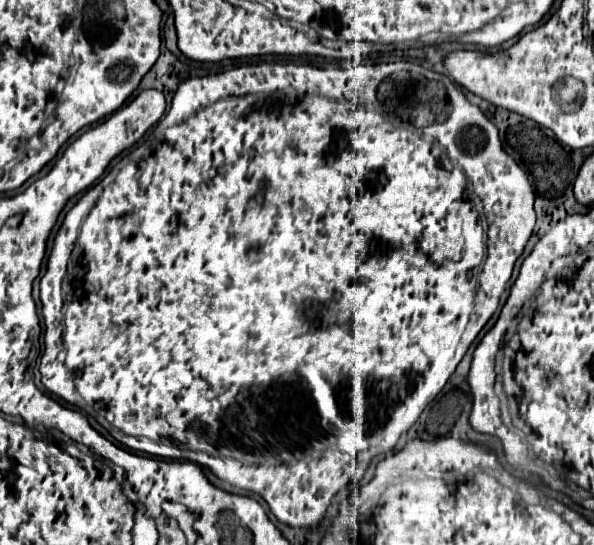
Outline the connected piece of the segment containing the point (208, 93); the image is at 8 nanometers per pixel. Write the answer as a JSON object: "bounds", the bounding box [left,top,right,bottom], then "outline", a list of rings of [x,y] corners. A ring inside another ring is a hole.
{"bounds":[39,63,535,529],"outline":[[[267,63],[267,71],[223,71],[217,75],[187,79],[177,87],[167,117],[155,127],[151,137],[147,137],[145,143],[141,147],[137,147],[135,151],[131,151],[127,157],[117,167],[113,167],[101,183],[89,188],[76,205],[69,209],[69,213],[63,219],[63,225],[59,227],[59,231],[53,239],[51,255],[47,259],[47,273],[41,277],[41,303],[43,303],[43,319],[45,319],[45,353],[43,353],[41,365],[39,365],[41,383],[45,385],[47,391],[59,395],[61,399],[69,401],[71,405],[77,405],[79,409],[87,411],[89,415],[93,413],[99,419],[103,417],[109,425],[113,425],[113,429],[111,429],[113,437],[117,441],[121,441],[123,445],[127,445],[129,449],[145,451],[145,453],[162,459],[193,461],[197,465],[209,467],[221,480],[224,491],[254,499],[259,497],[267,501],[271,513],[277,517],[279,523],[285,523],[289,527],[307,527],[307,529],[317,527],[321,523],[321,519],[327,515],[327,511],[331,507],[331,499],[349,483],[359,483],[363,479],[371,459],[379,453],[391,451],[395,447],[395,443],[399,441],[401,433],[405,433],[419,419],[423,409],[445,387],[447,379],[451,377],[451,373],[459,365],[461,357],[465,355],[465,351],[469,349],[473,339],[479,335],[479,331],[485,327],[485,323],[497,311],[497,305],[499,305],[499,299],[505,291],[505,285],[511,279],[513,265],[515,265],[517,257],[523,253],[523,247],[533,233],[533,225],[535,225],[533,183],[529,181],[523,167],[507,151],[503,151],[503,143],[499,139],[497,127],[481,113],[481,109],[477,105],[471,105],[467,101],[467,97],[463,95],[463,91],[459,91],[447,75],[427,71],[427,69],[413,65],[413,63],[387,63],[387,65],[371,65],[371,69],[369,67],[355,67],[355,69],[333,69],[333,71],[315,69],[309,65]],[[61,351],[67,351],[65,359],[61,359]]]}

